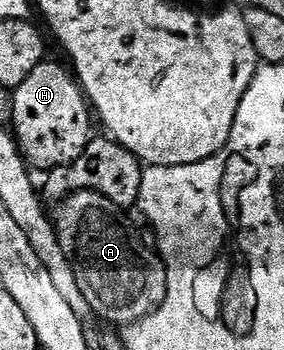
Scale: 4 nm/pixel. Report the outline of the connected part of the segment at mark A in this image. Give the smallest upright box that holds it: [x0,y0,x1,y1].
[53,192,166,326]

